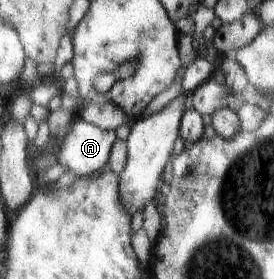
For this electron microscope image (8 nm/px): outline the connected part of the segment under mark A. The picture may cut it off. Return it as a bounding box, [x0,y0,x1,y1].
[60,115,118,177]

